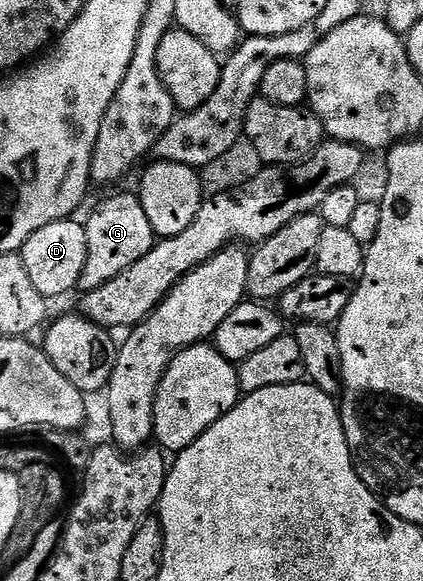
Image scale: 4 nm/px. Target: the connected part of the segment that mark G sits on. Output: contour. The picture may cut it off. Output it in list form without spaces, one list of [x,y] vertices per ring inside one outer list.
[[[118,193],[110,197],[90,218],[85,218],[88,235],[88,259],[84,259],[84,271],[78,280],[78,289],[82,293],[96,291],[96,287],[104,287],[108,279],[116,279],[120,271],[128,271],[136,259],[144,259],[148,251],[156,243],[152,223],[148,223],[148,215],[144,215],[141,196],[130,193]]]

